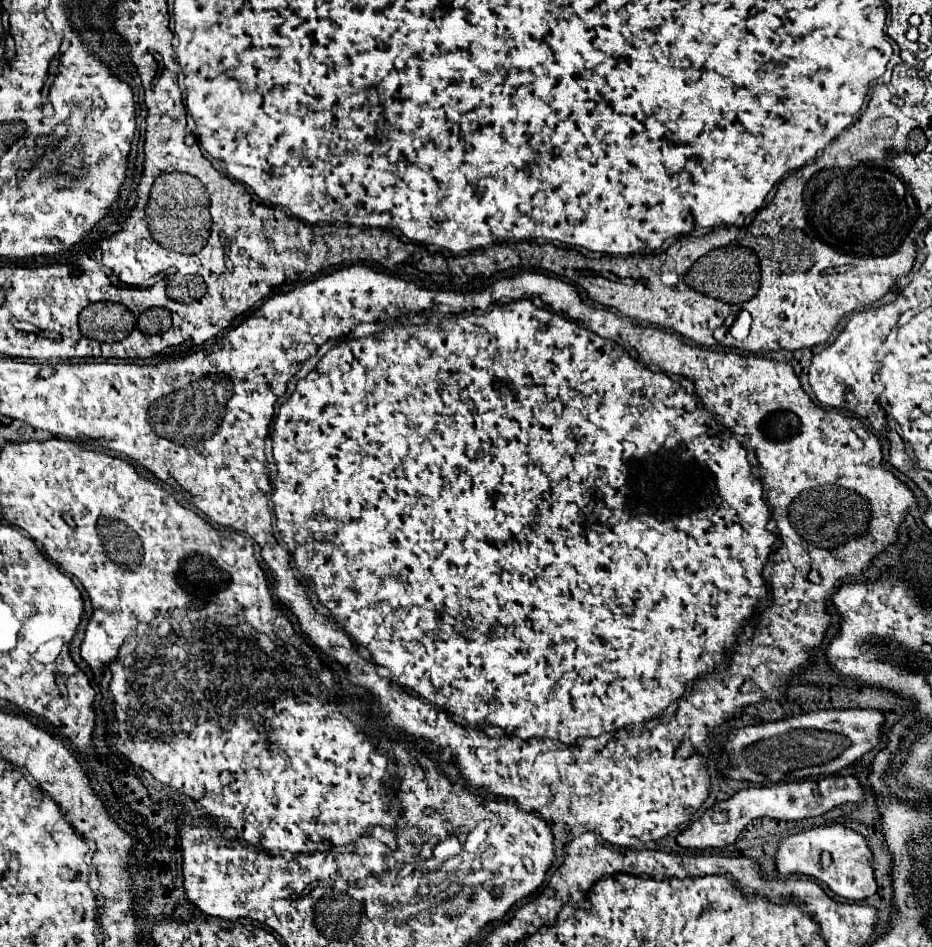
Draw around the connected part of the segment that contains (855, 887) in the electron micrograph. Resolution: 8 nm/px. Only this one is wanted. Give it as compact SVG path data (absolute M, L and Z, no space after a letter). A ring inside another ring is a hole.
M840 824L812 828L784 838L776 850L776 872L782 876L790 874L814 876L816 880L824 882L836 896L846 900L864 900L876 894L876 880L872 874L872 852L866 844L866 838ZM822 852L830 852L832 856L832 864L826 870L820 868Z

